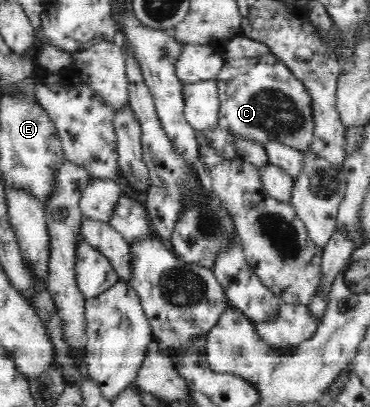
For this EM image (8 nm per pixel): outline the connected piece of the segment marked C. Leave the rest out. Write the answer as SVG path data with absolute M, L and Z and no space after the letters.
M275 55L265 58L229 58L221 68L216 80L218 86L218 127L225 128L239 139L267 146L277 143L293 151L307 153L314 144L316 132L316 105L305 81Z

